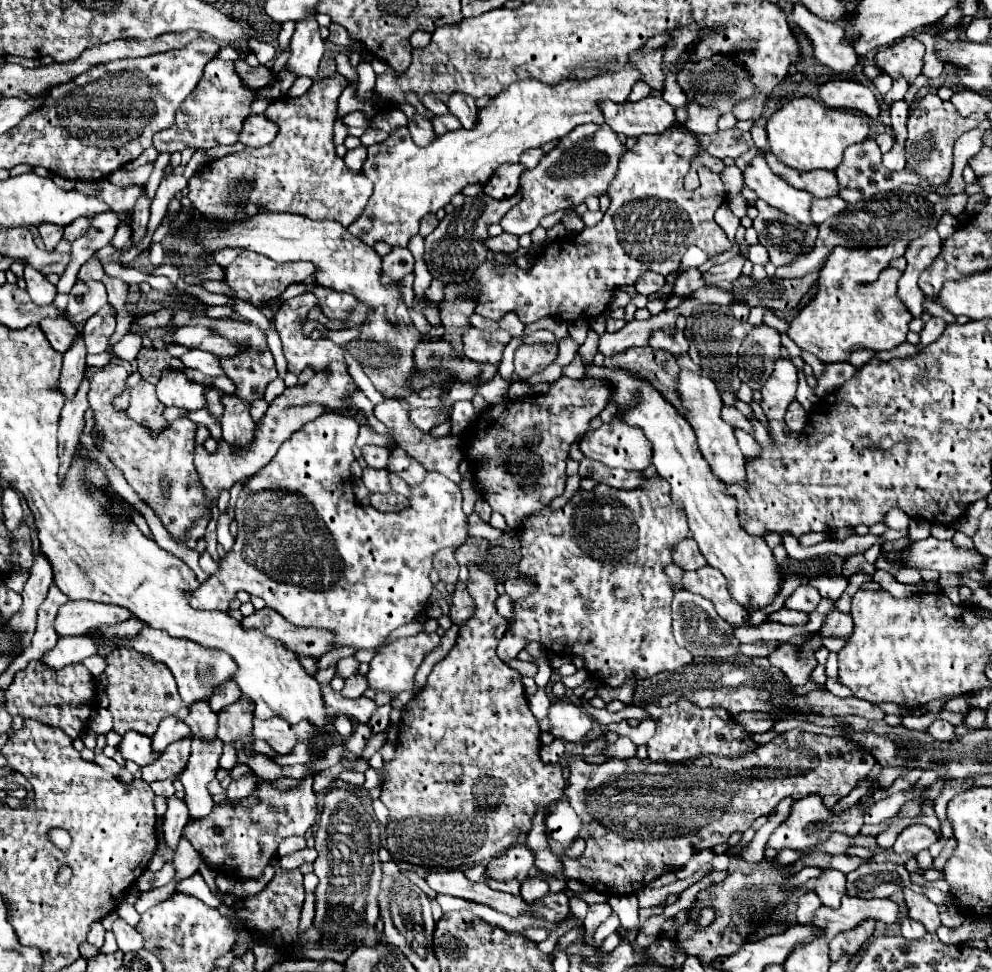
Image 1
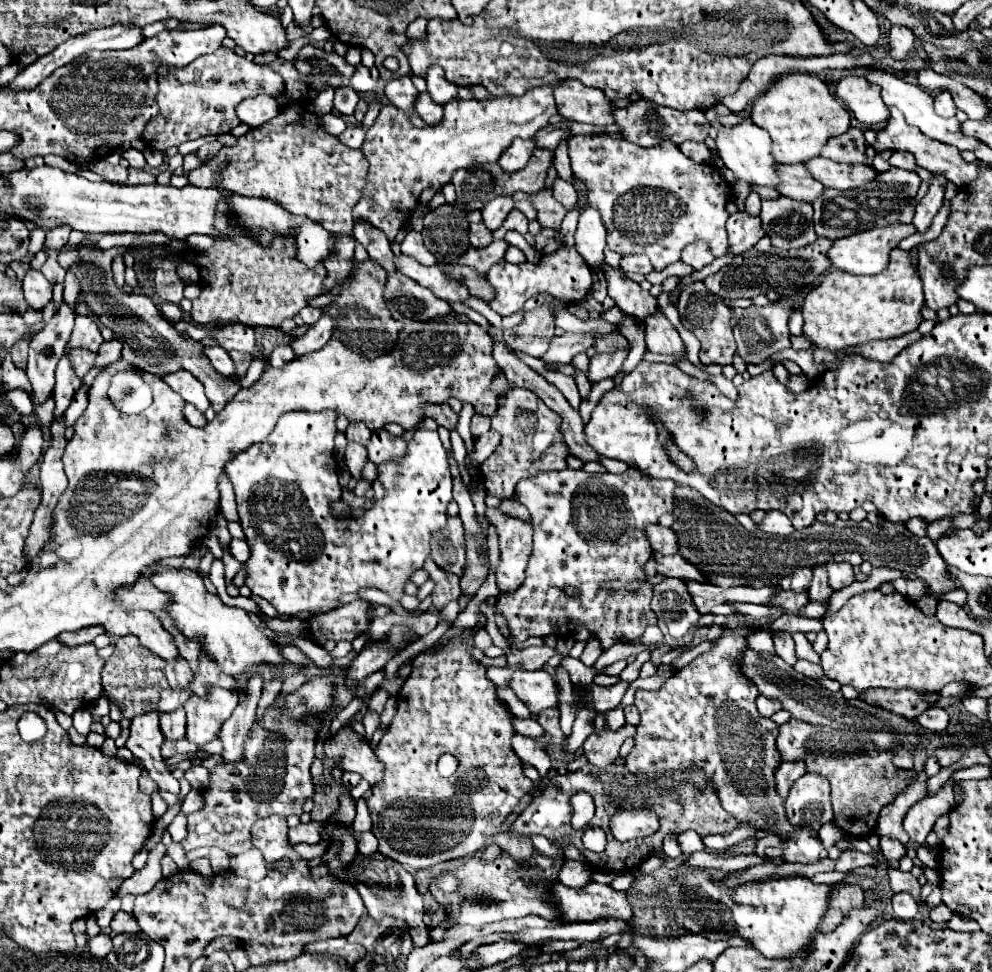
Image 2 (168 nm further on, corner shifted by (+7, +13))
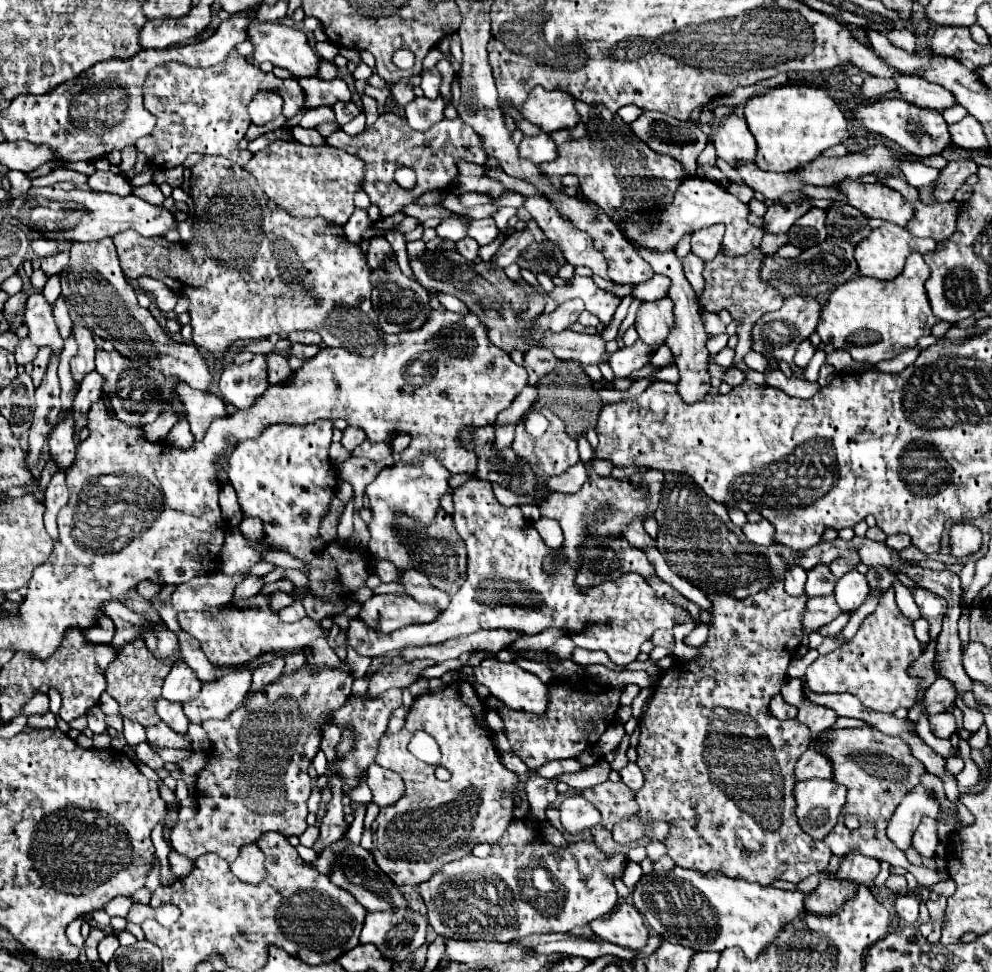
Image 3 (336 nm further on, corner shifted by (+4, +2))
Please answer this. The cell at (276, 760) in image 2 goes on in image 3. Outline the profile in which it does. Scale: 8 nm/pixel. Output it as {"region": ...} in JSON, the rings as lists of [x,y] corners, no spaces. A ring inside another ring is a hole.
{"region":[[[304,665],[296,675],[288,679],[278,679],[264,691],[256,693],[252,699],[244,699],[242,707],[234,711],[224,721],[206,721],[202,727],[208,731],[212,741],[212,751],[208,755],[208,767],[204,767],[196,779],[196,801],[198,813],[190,823],[176,823],[172,831],[172,847],[190,861],[200,855],[216,853],[228,863],[236,861],[240,849],[248,843],[260,839],[264,831],[280,831],[286,837],[302,835],[306,829],[306,799],[312,791],[312,779],[308,777],[308,767],[314,755],[320,751],[322,733],[328,727],[322,723],[330,711],[338,711],[342,703],[350,697],[352,677],[346,667],[312,667]]]}

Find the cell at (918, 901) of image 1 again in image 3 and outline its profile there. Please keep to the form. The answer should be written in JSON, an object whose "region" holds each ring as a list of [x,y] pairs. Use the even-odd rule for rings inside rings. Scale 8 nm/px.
{"region":[[[890,875],[888,881],[886,881],[886,887],[888,887],[890,891],[898,893],[898,895],[910,895],[910,893],[908,893],[908,883],[906,883],[906,879],[900,877],[900,875]]]}

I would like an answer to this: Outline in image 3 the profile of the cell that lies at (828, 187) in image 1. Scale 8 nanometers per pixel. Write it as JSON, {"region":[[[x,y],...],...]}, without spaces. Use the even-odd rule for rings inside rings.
{"region":[[[844,179],[836,189],[848,199],[852,207],[872,219],[886,219],[900,227],[912,219],[912,205],[898,191],[882,183],[858,183]]]}

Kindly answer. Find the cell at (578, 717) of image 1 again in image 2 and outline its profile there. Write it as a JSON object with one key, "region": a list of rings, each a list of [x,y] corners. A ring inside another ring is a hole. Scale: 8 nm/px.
{"region":[[[515,666],[509,686],[533,714],[557,706],[557,686],[545,670],[525,670]]]}

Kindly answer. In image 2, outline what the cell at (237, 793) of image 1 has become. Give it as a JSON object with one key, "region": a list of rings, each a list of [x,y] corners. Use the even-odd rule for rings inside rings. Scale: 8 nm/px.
{"region":[[[251,674],[247,678],[247,690],[241,702],[237,704],[235,712],[231,714],[231,720],[223,724],[219,730],[219,740],[223,744],[223,760],[225,762],[237,762],[243,758],[243,744],[249,738],[249,730],[255,722],[255,712],[257,712],[257,702],[261,698],[261,688],[263,688],[263,676],[261,674]]]}

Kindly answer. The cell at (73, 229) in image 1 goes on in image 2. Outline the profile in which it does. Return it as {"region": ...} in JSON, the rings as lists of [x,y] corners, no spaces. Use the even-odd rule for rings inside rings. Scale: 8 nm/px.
{"region":[[[53,228],[53,230],[49,230],[47,238],[45,238],[45,248],[47,250],[61,250],[67,244],[69,234],[71,234],[69,228]]]}

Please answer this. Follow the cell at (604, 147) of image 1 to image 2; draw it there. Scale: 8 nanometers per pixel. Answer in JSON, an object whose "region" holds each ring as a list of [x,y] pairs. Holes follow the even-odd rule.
{"region":[[[497,196],[497,198],[493,198],[489,204],[485,204],[483,208],[481,208],[481,216],[483,216],[483,224],[487,226],[487,228],[491,228],[491,230],[497,230],[501,224],[503,224],[503,220],[507,218],[507,214],[511,212],[511,208],[513,208],[513,198],[509,198],[509,196]]]}

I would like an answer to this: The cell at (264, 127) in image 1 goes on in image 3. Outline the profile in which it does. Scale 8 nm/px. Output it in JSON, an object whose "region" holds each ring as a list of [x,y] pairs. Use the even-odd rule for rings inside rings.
{"region":[[[258,93],[248,105],[248,113],[254,125],[266,125],[282,115],[282,97],[276,93]]]}

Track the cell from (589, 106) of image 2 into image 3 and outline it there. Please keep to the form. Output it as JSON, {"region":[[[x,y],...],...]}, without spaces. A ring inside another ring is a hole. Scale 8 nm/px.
{"region":[[[534,87],[522,107],[522,117],[540,125],[544,133],[572,129],[580,123],[580,113],[576,109],[574,97],[562,89],[546,91],[542,87]]]}

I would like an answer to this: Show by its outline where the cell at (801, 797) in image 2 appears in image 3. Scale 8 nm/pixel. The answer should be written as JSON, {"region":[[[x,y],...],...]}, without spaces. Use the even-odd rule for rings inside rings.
{"region":[[[830,779],[800,781],[794,787],[796,817],[800,827],[814,839],[824,839],[836,825],[846,789]]]}

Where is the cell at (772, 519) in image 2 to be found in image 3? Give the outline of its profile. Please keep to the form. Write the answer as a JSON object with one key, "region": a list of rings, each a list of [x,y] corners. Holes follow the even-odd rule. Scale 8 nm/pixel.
{"region":[[[762,519],[756,525],[746,523],[742,531],[746,533],[748,541],[752,541],[752,543],[760,543],[760,545],[766,545],[766,547],[774,543],[774,527],[766,519]]]}

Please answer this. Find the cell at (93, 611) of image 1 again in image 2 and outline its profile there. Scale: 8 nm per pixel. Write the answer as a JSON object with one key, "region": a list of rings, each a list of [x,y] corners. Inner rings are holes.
{"region":[[[141,576],[131,588],[123,588],[123,592],[115,592],[115,600],[119,600],[119,604],[127,604],[127,608],[143,608],[149,612],[157,612],[167,606],[171,596],[167,596],[167,592],[157,590],[151,584],[151,580],[145,580]]]}

